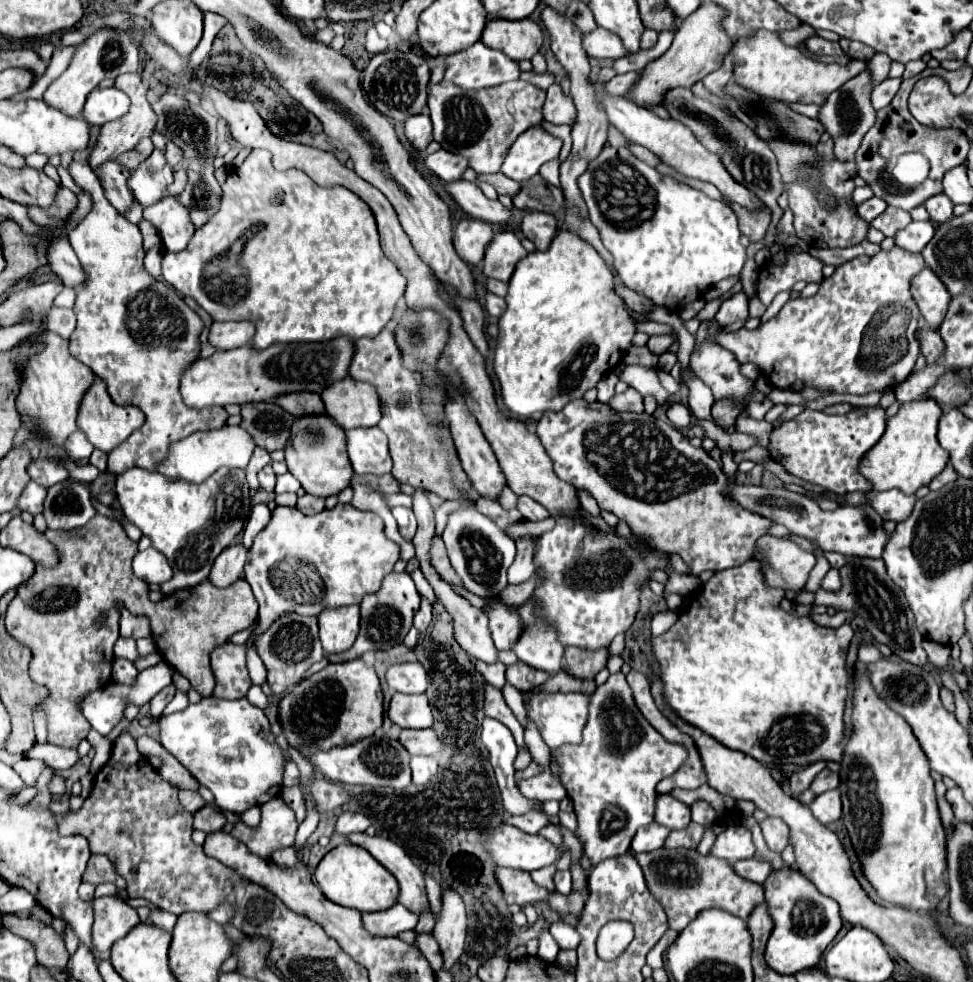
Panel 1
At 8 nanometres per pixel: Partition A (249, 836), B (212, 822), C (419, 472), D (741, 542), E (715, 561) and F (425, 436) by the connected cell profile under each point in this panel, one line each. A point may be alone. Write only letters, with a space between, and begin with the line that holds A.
A
B
C F
D E

